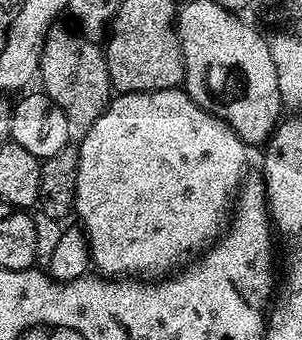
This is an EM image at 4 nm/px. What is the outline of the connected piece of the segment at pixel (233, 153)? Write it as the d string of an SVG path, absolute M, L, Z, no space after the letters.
M182 88L166 89L165 91L149 91L148 93L126 93L120 92L112 96L107 110L92 125L86 126L83 142L78 142L79 162L76 171L76 199L74 205L74 216L79 216L78 224L87 234L87 246L91 249L92 266L100 274L111 279L123 279L128 275L155 275L151 273L166 274L174 261L182 257L190 258L204 252L216 240L217 234L224 228L223 216L228 216L233 205L233 194L245 180L247 169L247 153L249 146L217 115L205 111L190 97Z

